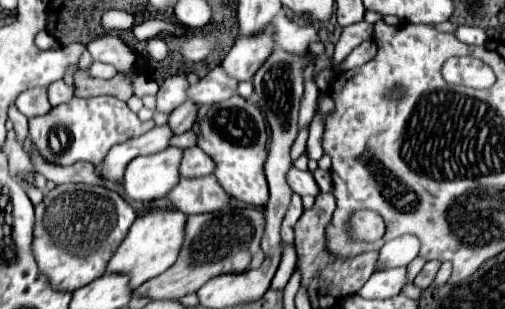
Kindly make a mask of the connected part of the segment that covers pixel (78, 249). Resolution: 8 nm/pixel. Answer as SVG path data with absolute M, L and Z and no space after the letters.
M60 184L46 192L34 210L34 260L40 272L50 280L50 286L62 292L78 290L100 278L110 256L136 220L134 208L118 192L86 184Z

